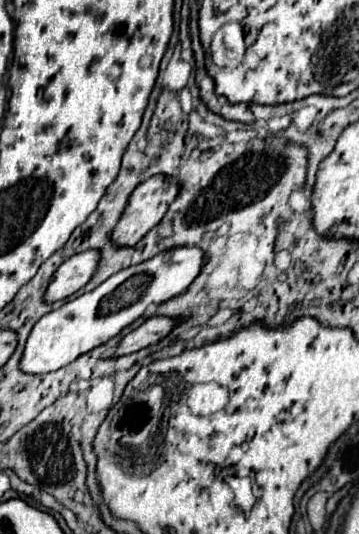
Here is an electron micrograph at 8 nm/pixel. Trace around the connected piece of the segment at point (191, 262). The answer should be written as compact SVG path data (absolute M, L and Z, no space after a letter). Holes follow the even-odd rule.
M172 248L142 264L116 272L96 290L64 302L60 308L44 314L34 324L20 358L20 370L24 374L46 374L74 362L80 354L86 354L92 348L104 344L124 326L132 324L138 316L144 314L150 304L162 304L184 294L200 274L202 262L204 258L200 248ZM126 292L130 292L130 296Z

